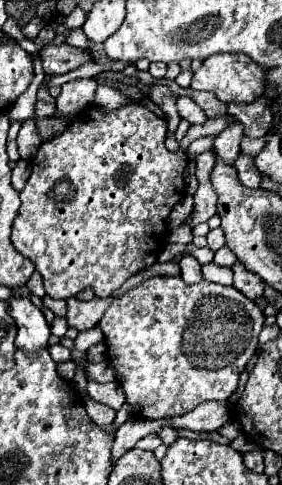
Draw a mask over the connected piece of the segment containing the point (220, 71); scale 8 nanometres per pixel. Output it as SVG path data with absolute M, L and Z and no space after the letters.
M218 53L208 57L200 69L194 71L190 87L196 91L210 91L214 93L222 103L252 103L258 99L264 91L266 83L266 67L254 63L242 53Z

